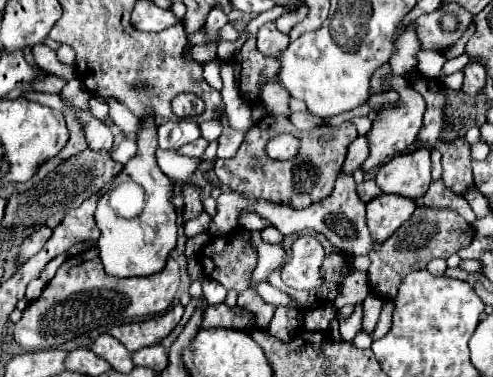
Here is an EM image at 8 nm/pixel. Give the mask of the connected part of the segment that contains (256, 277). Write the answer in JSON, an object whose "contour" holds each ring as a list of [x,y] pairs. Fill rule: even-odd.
{"contour":[[[252,231],[252,235],[254,235],[254,245],[256,245],[256,249],[258,249],[258,253],[260,253],[260,263],[256,265],[256,269],[254,269],[254,273],[252,273],[252,281],[254,281],[254,285],[256,283],[260,283],[260,281],[266,281],[266,277],[276,269],[276,267],[280,267],[282,263],[284,263],[284,247],[282,247],[282,243],[276,243],[276,245],[268,245],[268,243],[264,243],[262,241],[260,232]]]}

